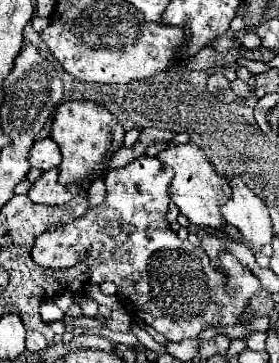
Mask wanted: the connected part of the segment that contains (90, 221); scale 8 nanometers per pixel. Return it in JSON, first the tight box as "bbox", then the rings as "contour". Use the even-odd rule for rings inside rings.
{"bbox":[32,154,262,342],"contour":[[[146,154],[124,168],[108,170],[104,176],[106,200],[94,210],[88,210],[80,220],[66,224],[62,230],[40,234],[32,248],[32,258],[40,266],[54,268],[68,268],[76,262],[84,262],[88,266],[86,286],[114,282],[118,288],[118,300],[130,314],[152,326],[168,342],[182,342],[186,338],[196,338],[208,326],[238,324],[250,300],[260,294],[262,284],[242,262],[238,262],[228,252],[220,258],[222,270],[214,268],[210,264],[210,258],[182,258],[186,256],[182,248],[184,242],[178,238],[178,234],[170,228],[170,222],[166,220],[170,204],[168,184],[172,176],[174,172],[166,164]]]}

